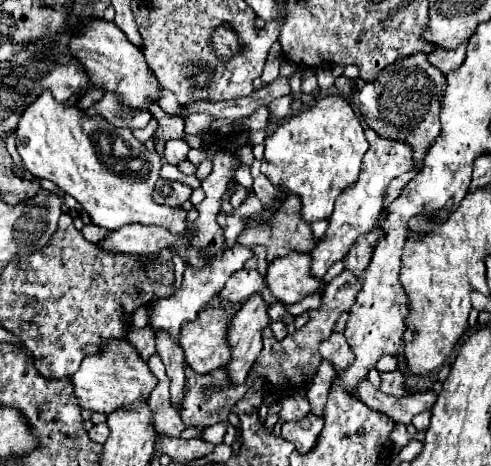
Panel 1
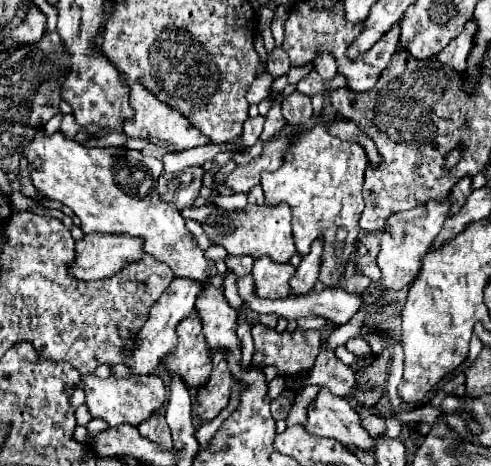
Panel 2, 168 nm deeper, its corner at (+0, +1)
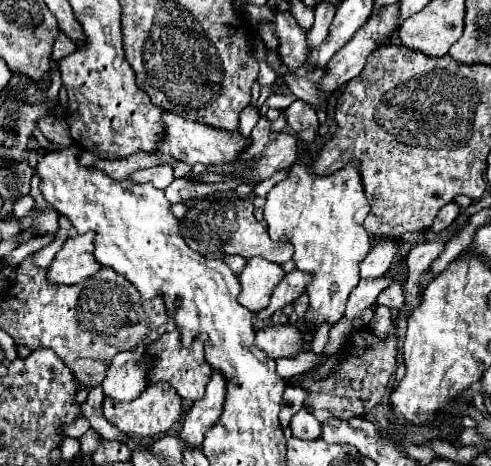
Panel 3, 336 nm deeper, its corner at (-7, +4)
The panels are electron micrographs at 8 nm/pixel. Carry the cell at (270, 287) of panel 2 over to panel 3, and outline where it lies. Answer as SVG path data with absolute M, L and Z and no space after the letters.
M251 258L239 276L241 294L239 302L251 312L261 312L271 300L271 292L283 280L285 270L263 258Z

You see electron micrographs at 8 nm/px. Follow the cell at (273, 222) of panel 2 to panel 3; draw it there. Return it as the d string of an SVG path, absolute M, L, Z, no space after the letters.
M219 192L215 196L207 196L207 200L195 200L189 204L189 214L183 218L183 236L191 248L199 254L207 256L213 252L223 254L241 254L243 258L261 256L269 262L283 264L293 258L293 244L275 242L269 236L269 230L263 222L259 222L253 214L253 202L241 200L233 192Z

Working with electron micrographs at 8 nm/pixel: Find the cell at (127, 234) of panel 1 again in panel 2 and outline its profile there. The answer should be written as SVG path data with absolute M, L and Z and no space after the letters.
M90 233L76 241L76 259L68 263L68 271L74 279L96 281L120 273L122 267L140 261L142 255L142 239L138 237Z

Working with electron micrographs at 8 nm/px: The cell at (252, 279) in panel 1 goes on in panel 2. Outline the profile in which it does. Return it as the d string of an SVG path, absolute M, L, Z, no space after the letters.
M246 275L246 277L240 277L238 279L238 291L240 291L240 297L246 301L246 307L250 307L252 311L256 313L276 313L278 317L286 317L286 319L298 319L298 317L324 317L328 321L332 321L334 325L344 325L350 321L352 315L356 315L362 307L362 297L360 295L352 295L344 289L324 289L322 293L308 293L308 295L290 295L290 297L284 297L280 301L270 301L270 299L260 299L256 293L254 293L254 281L252 281L252 275Z

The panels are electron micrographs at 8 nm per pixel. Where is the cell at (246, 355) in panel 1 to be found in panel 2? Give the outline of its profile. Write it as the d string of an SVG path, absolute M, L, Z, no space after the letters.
M214 351L210 355L212 359L212 375L206 385L202 385L196 393L196 411L194 419L198 423L212 421L230 399L230 387L232 387L232 373L228 371L228 365L224 361L224 351Z

